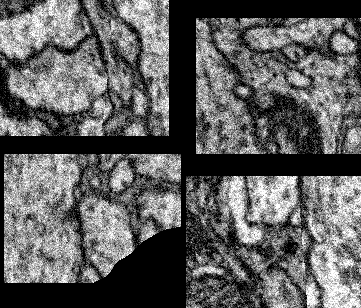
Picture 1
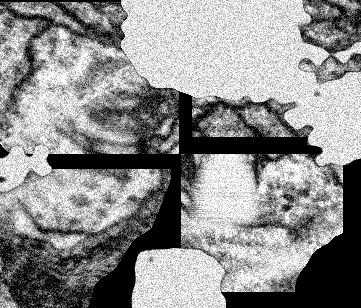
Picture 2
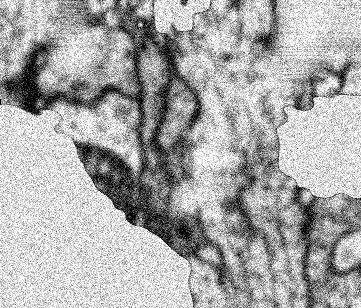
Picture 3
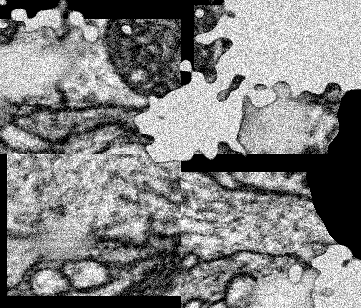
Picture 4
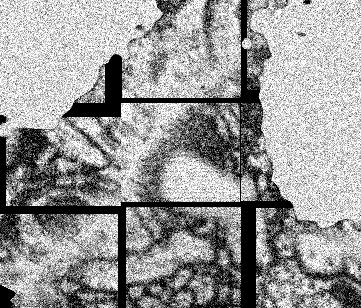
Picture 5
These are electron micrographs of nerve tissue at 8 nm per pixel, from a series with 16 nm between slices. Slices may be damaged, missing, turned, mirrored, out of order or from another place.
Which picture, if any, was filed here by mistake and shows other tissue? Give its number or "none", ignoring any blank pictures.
5

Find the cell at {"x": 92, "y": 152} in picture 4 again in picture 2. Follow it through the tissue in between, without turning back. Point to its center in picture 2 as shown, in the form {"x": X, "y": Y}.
{"x": 260, "y": 115}

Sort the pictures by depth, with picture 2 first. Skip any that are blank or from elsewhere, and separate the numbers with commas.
2, 3, 1, 4

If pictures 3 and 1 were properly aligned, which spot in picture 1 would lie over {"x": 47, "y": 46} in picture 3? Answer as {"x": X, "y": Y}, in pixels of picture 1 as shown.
{"x": 28, "y": 114}

